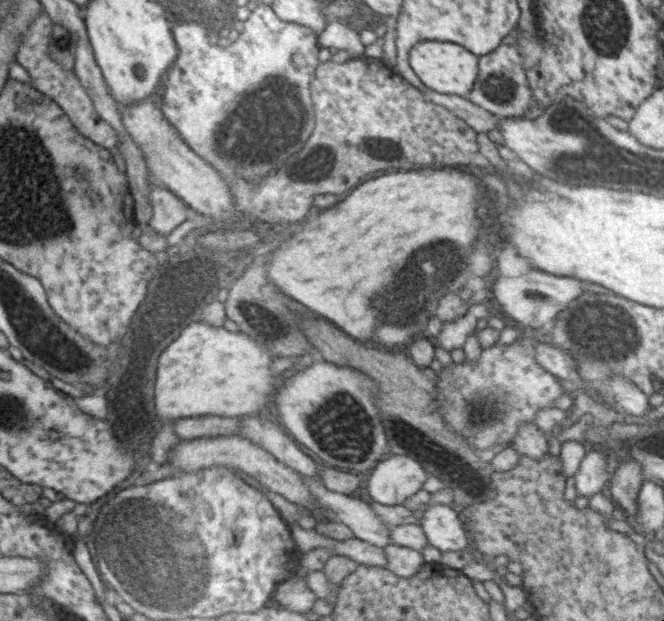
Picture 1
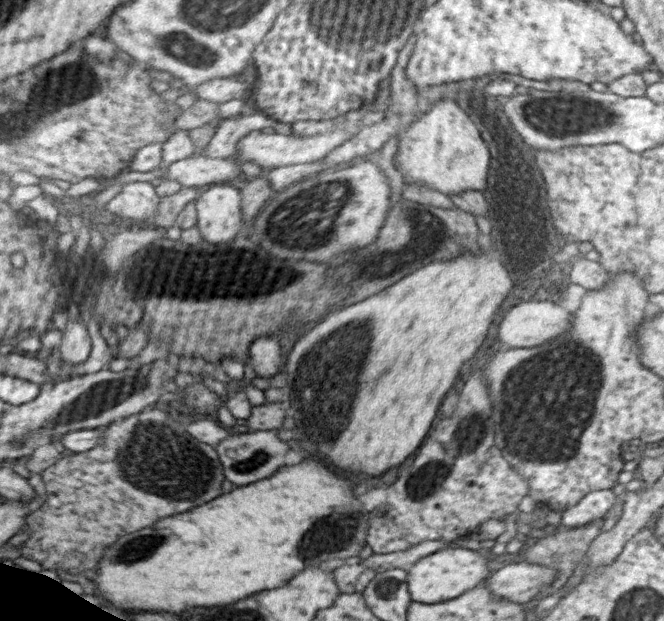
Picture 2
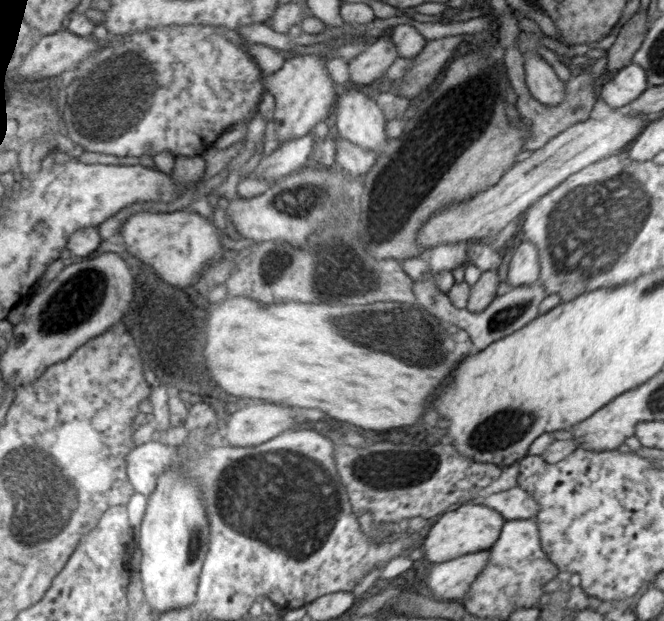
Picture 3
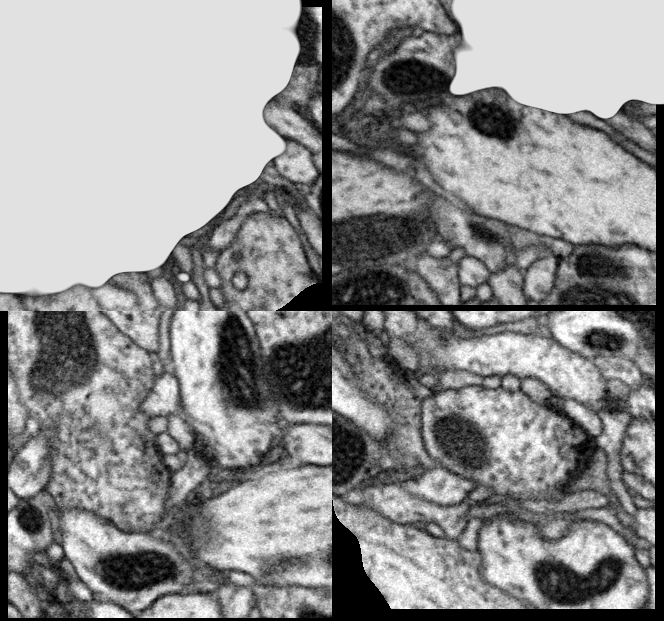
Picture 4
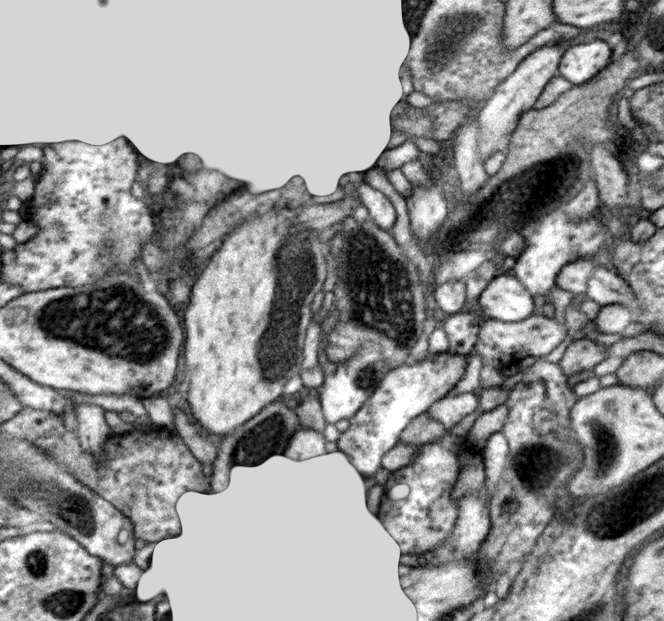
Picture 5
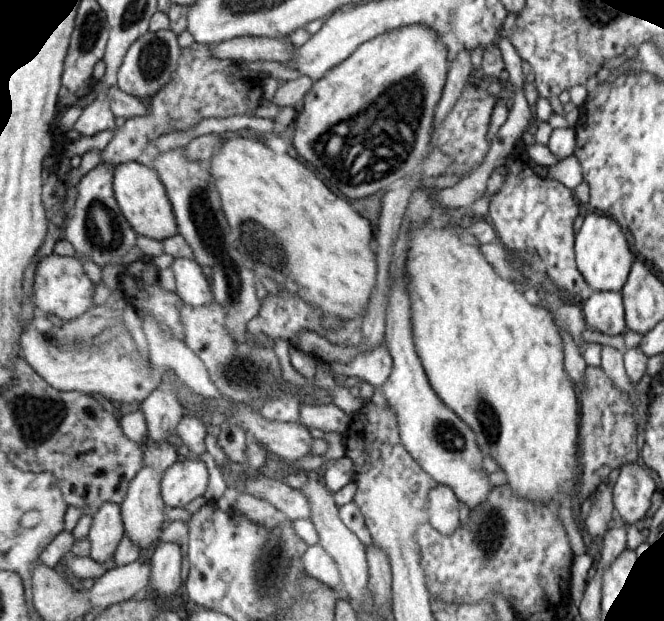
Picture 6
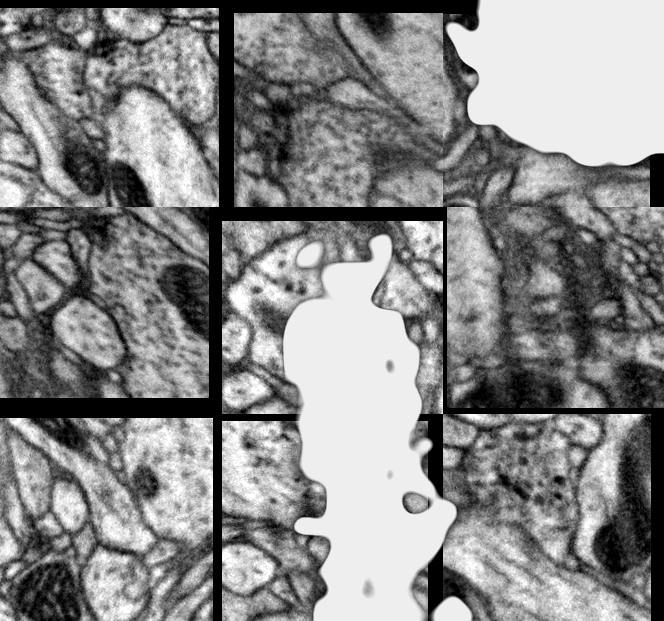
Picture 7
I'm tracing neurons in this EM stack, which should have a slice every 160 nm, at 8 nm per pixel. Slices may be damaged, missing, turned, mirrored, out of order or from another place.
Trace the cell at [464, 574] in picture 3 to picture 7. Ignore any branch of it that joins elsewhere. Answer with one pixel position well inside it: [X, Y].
[54, 256]

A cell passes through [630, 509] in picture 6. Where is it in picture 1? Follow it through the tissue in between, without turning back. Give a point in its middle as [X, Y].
[652, 123]

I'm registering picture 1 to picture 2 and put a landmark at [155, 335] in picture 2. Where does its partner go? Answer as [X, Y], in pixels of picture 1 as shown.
[508, 446]

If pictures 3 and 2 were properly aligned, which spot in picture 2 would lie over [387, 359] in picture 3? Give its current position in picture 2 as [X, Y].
[371, 375]

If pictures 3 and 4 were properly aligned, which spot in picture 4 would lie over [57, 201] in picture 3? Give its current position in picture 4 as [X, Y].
[406, 340]

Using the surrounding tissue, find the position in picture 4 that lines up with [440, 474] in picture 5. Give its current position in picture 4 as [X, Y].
[517, 435]

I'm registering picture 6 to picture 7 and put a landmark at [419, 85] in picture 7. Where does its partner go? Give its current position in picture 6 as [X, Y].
[432, 306]

